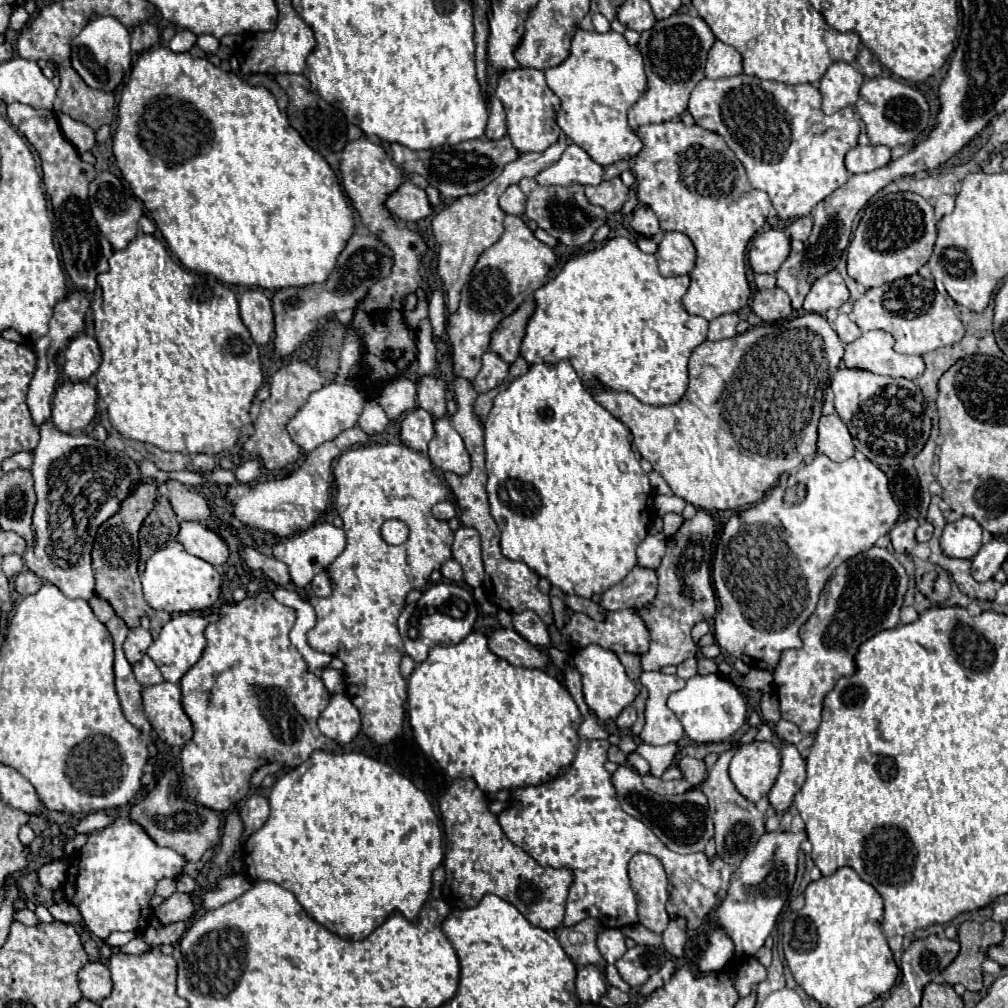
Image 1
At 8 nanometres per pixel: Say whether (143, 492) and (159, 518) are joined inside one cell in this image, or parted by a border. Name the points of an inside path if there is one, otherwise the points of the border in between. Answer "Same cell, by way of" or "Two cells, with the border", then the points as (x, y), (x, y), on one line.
Two cells, with the border (141, 575), (138, 572), (139, 532), (144, 519), (154, 508), (159, 494)

